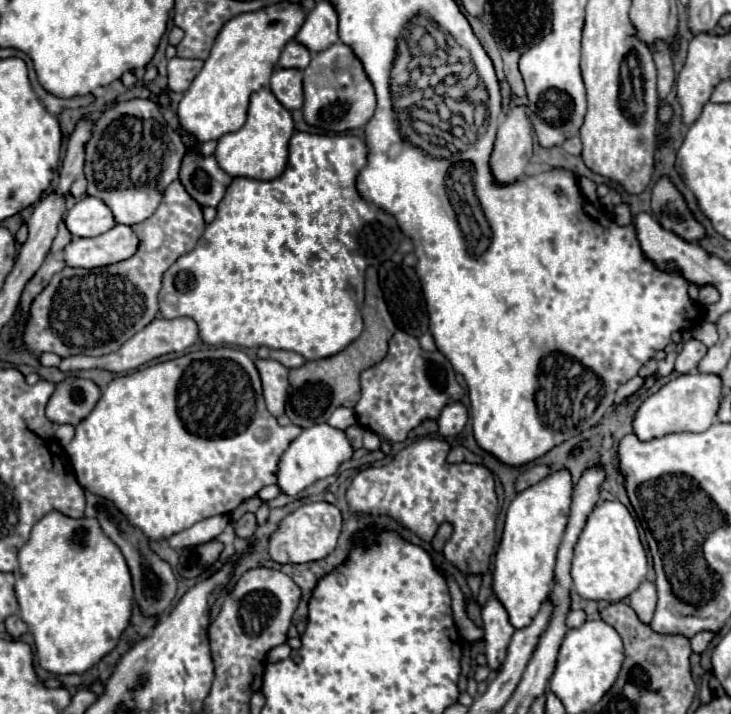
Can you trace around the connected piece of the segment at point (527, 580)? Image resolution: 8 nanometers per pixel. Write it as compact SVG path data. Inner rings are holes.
M551 472L551 476L539 484L519 492L507 510L503 536L493 564L493 596L503 604L511 626L517 630L531 624L553 586L555 562L567 526L571 494L573 484L569 472Z

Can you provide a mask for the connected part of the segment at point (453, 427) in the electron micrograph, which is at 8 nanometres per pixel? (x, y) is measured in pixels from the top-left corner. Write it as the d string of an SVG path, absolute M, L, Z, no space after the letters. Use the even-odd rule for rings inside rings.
M455 402L451 406L443 408L443 414L439 416L439 434L441 436L457 436L469 420L469 412L461 402Z

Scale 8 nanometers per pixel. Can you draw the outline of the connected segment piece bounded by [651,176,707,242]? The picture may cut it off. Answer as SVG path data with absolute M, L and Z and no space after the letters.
M661 176L651 190L651 212L665 230L673 232L685 242L697 242L707 236L705 228L689 210L679 188L667 176Z

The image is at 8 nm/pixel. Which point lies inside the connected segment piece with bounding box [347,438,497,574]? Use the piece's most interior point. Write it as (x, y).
(419, 488)

